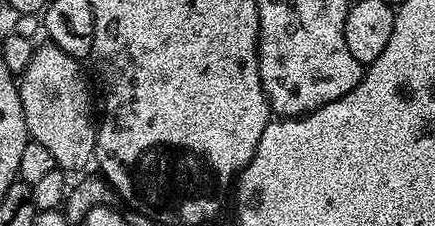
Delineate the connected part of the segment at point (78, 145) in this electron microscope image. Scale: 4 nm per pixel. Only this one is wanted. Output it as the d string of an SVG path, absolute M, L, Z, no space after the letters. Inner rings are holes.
M43 43L17 81L28 138L50 151L56 166L64 171L83 169L95 159L97 105L91 102L91 85L79 65L80 58L61 51L61 47Z

